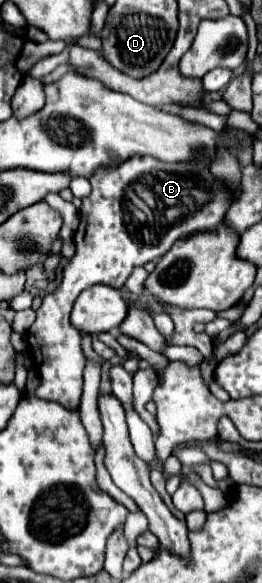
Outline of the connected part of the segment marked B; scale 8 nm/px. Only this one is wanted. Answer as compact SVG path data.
M149 155L143 157L131 157L129 161L121 163L115 169L99 169L91 177L91 195L83 197L81 205L81 223L73 237L75 241L75 255L71 257L71 263L63 267L61 273L61 285L47 297L43 297L41 307L37 309L37 319L27 331L27 343L33 353L33 363L37 365L41 373L41 385L35 391L37 397L57 401L69 409L79 407L81 401L81 389L83 389L83 369L85 369L85 355L81 349L81 331L77 327L69 325L69 315L75 299L83 289L87 289L93 283L113 283L113 287L123 287L127 277L131 275L133 267L145 265L147 261L155 261L163 257L171 245L187 235L201 233L201 231L215 231L219 223L223 221L231 199L229 191L211 177L207 165L203 165L199 159L191 163L163 163L159 159L153 159Z

